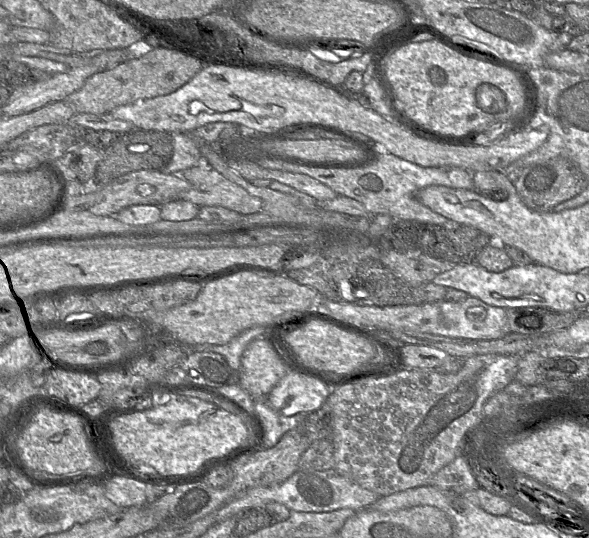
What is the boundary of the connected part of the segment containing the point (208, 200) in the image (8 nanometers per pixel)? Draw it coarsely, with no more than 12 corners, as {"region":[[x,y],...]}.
{"region":[[204,162],[182,174],[191,188],[179,199],[242,215],[263,201]]}

